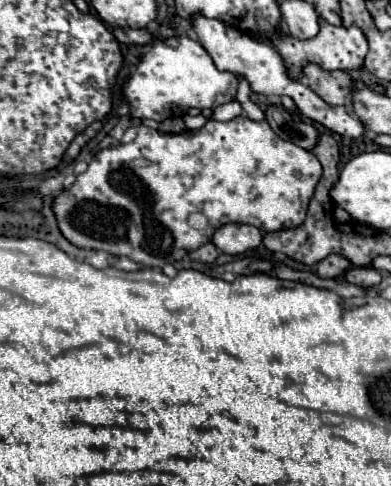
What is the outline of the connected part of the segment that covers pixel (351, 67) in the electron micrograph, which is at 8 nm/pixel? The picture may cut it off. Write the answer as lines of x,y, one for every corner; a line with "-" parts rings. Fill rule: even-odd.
323,19
319,20
320,31
317,37
309,40
299,40
282,33
267,33
261,39
267,39
275,45
279,55
285,61
285,69
291,79
301,81
303,77
303,67
309,63
319,65
323,71
333,71
333,69
343,69
343,71
359,71
363,67
365,55
369,51
367,39
359,27
331,27

